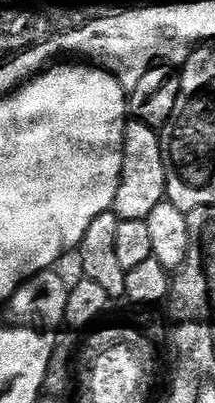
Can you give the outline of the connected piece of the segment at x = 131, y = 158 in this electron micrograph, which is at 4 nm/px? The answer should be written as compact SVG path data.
M138 119L126 122L125 140L121 152L123 153L121 180L111 210L117 214L120 220L146 220L149 218L151 209L155 209L155 205L164 203L167 199L165 193L167 169L165 168L165 158L163 157L158 128L147 125Z

